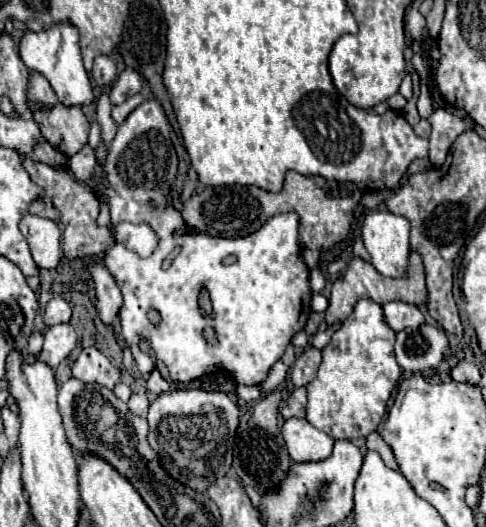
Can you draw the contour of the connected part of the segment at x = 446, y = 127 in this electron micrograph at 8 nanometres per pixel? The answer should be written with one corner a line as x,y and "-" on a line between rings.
436,109
430,115
430,125
432,125
430,141
434,141
434,151
430,151
430,161
434,167
440,167
444,163
454,139
462,131
470,129
470,119
460,119
456,115
448,113
446,109

